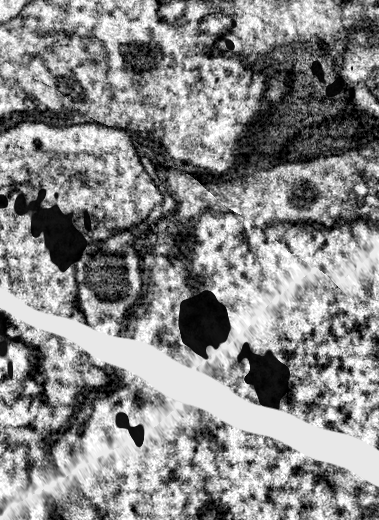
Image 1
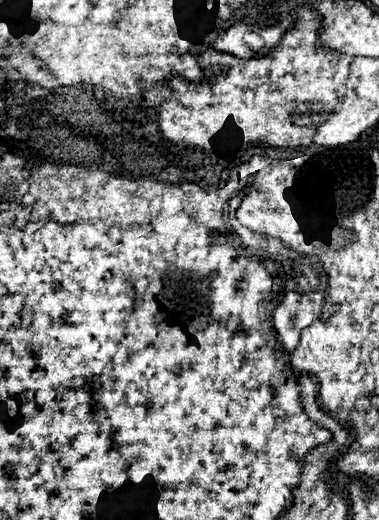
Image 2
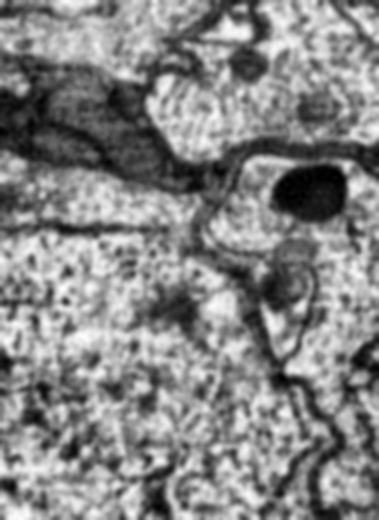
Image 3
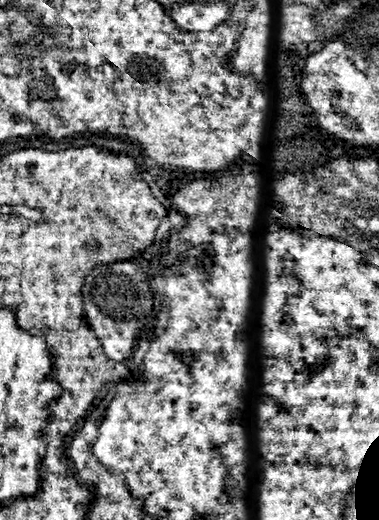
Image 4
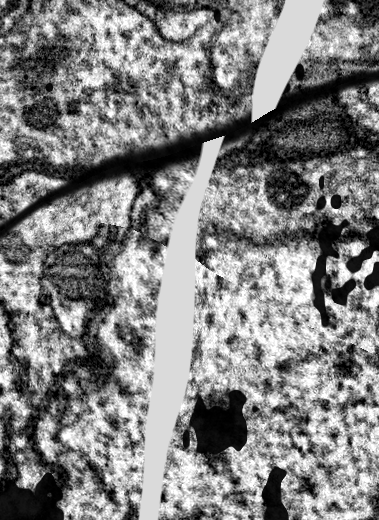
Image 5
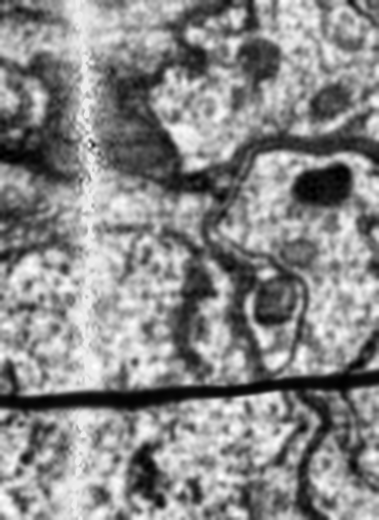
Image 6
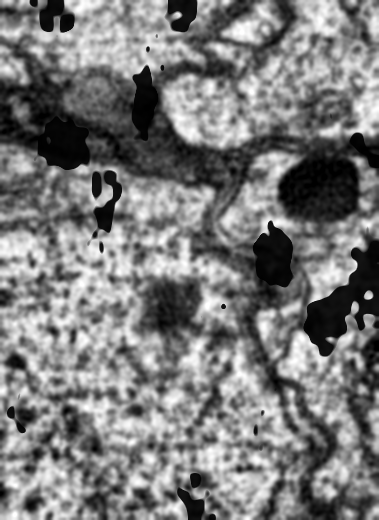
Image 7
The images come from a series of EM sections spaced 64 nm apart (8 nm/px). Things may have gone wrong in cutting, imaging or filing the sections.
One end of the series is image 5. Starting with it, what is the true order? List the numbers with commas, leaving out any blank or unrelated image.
5, 4, 1, 6, 3, 7, 2

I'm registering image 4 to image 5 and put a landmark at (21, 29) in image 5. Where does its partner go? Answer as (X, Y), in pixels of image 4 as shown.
(12, 2)

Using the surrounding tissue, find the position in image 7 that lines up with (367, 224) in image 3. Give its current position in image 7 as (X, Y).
(377, 220)

